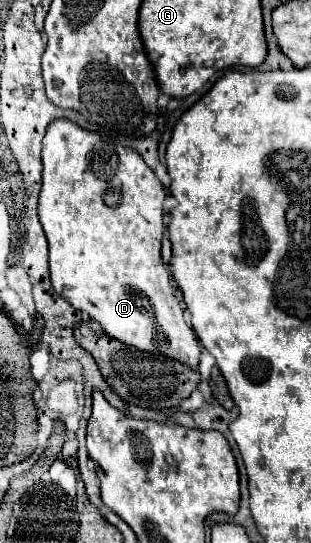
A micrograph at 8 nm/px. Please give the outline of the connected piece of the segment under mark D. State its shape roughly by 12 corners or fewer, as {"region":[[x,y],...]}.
{"region":[[55,119],[39,221],[53,289],[189,367],[161,263],[165,189],[125,145]]}

